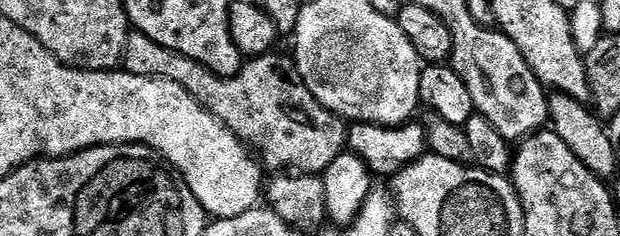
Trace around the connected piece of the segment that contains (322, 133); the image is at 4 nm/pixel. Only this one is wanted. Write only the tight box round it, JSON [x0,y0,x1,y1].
[124,33,347,173]

